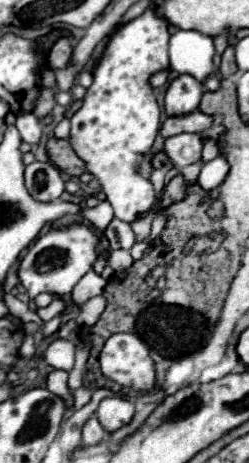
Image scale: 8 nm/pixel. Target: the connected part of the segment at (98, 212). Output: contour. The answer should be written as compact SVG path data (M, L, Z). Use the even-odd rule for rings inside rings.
M103 200L103 202L99 202L99 206L95 206L95 208L91 208L91 210L85 210L85 216L93 222L95 228L105 230L105 226L107 226L107 224L111 222L111 218L113 218L113 208L111 208L111 204L109 204L107 200Z

